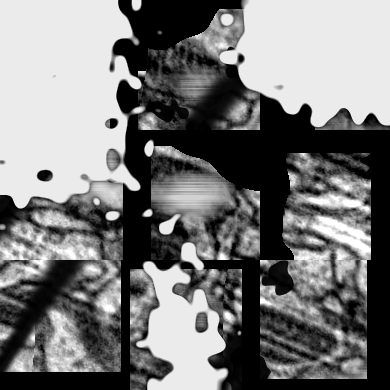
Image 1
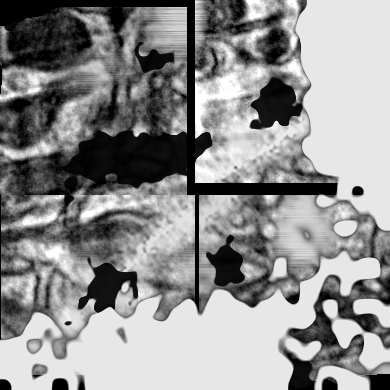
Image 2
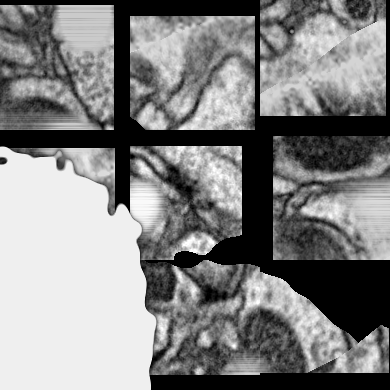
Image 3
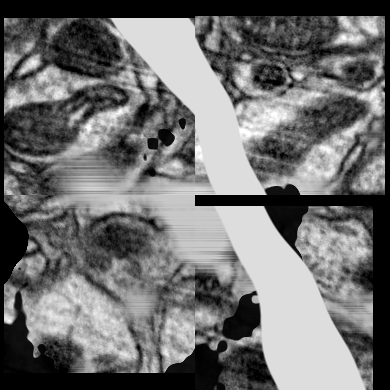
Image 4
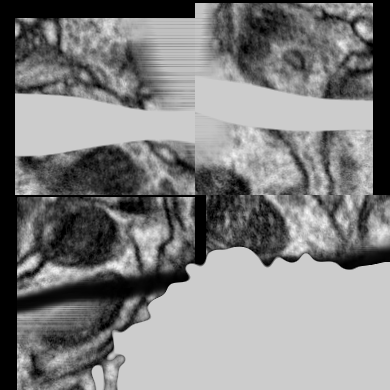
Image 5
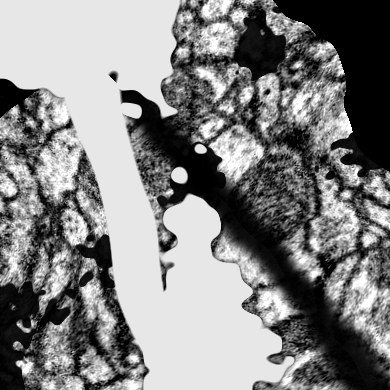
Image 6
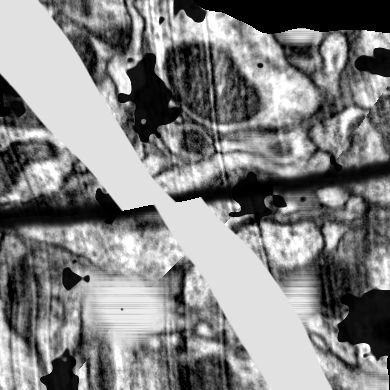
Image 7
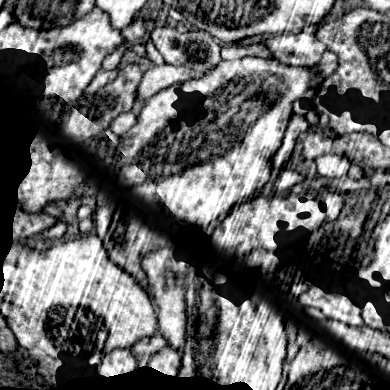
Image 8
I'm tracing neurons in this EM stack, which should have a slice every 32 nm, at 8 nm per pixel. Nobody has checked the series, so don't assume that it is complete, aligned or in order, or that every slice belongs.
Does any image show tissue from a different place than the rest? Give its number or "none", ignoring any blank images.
6

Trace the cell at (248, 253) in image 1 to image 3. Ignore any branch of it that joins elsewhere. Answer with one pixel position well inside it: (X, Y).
(230, 337)

